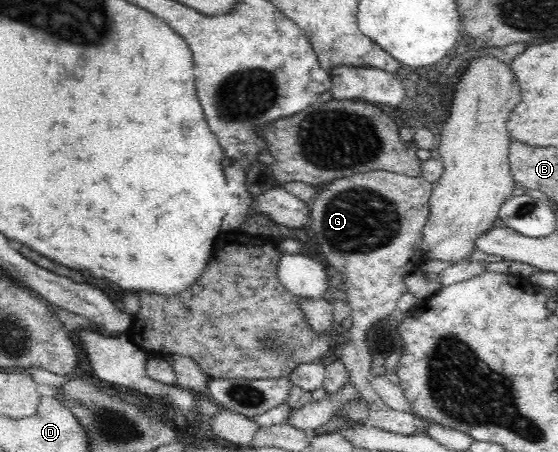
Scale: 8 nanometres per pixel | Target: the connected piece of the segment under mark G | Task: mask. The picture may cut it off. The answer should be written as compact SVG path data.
M384 170L367 171L350 177L343 177L331 181L320 189L316 197L310 202L312 212L312 228L317 236L319 250L323 252L323 258L327 266L333 272L341 274L345 281L343 288L348 295L346 301L351 308L353 326L344 335L349 339L342 348L341 361L349 371L350 382L355 385L361 396L361 401L369 410L368 422L376 427L389 432L410 435L417 430L415 420L417 416L412 413L395 411L371 388L372 356L367 349L367 333L370 328L378 324L384 318L388 318L395 309L401 297L408 292L405 285L405 276L411 275L419 269L419 263L411 266L409 262L415 256L415 250L423 246L423 228L427 224L427 218L431 214L429 202L434 183L425 180L422 176L407 176L396 172Z

